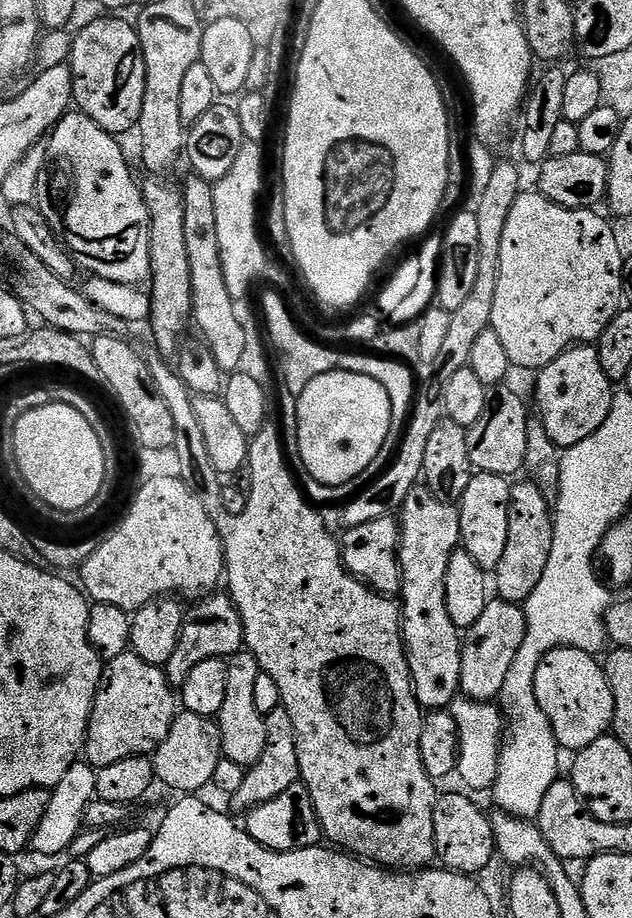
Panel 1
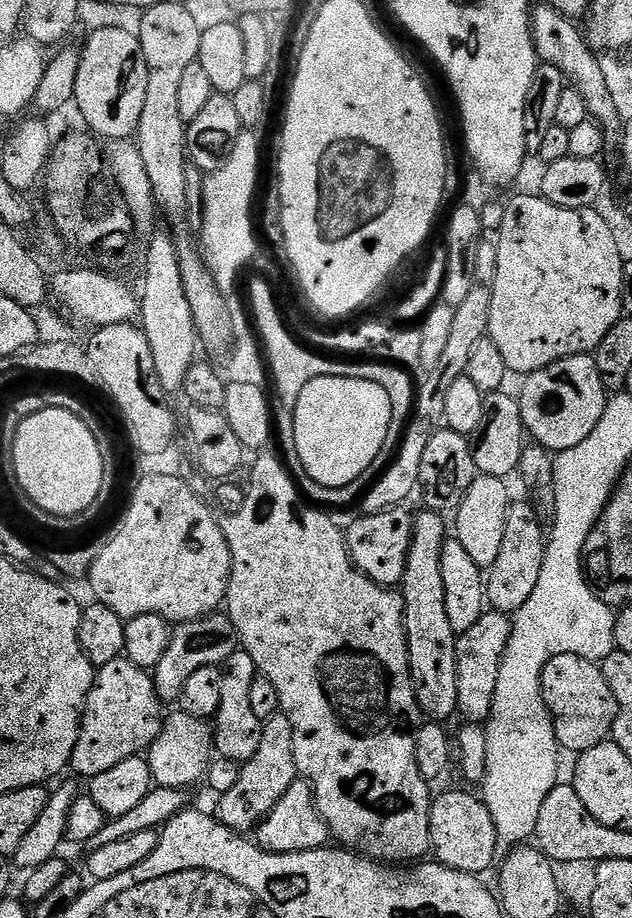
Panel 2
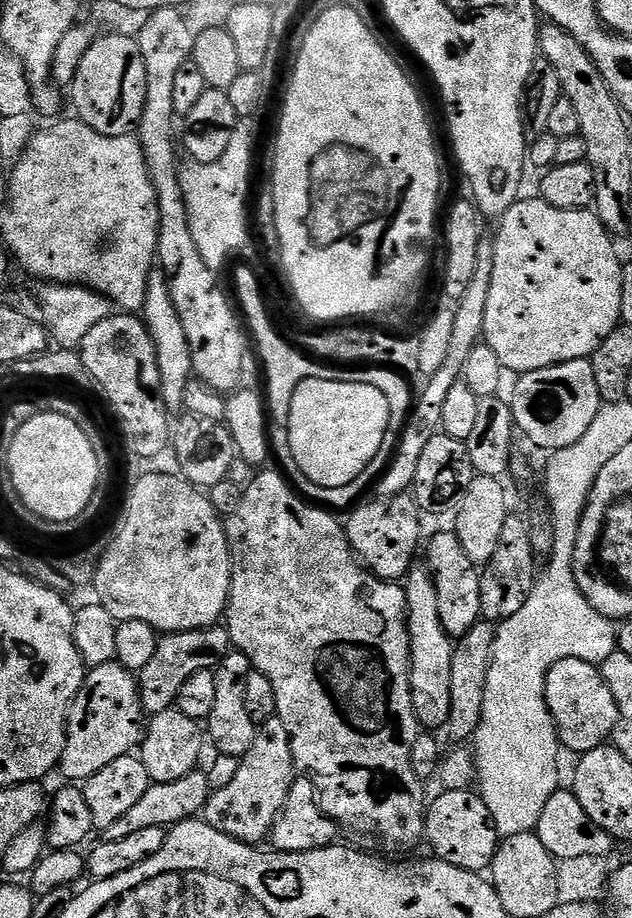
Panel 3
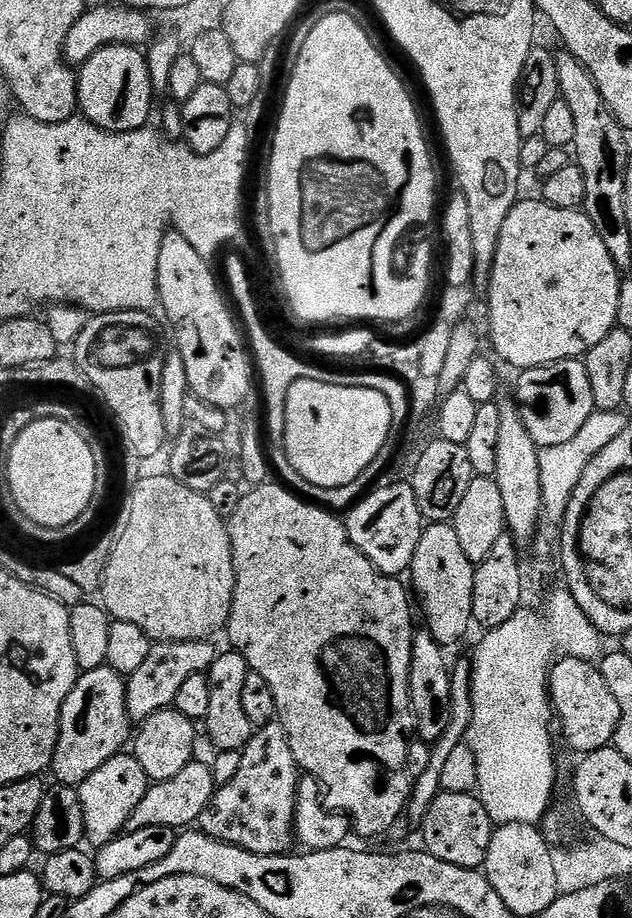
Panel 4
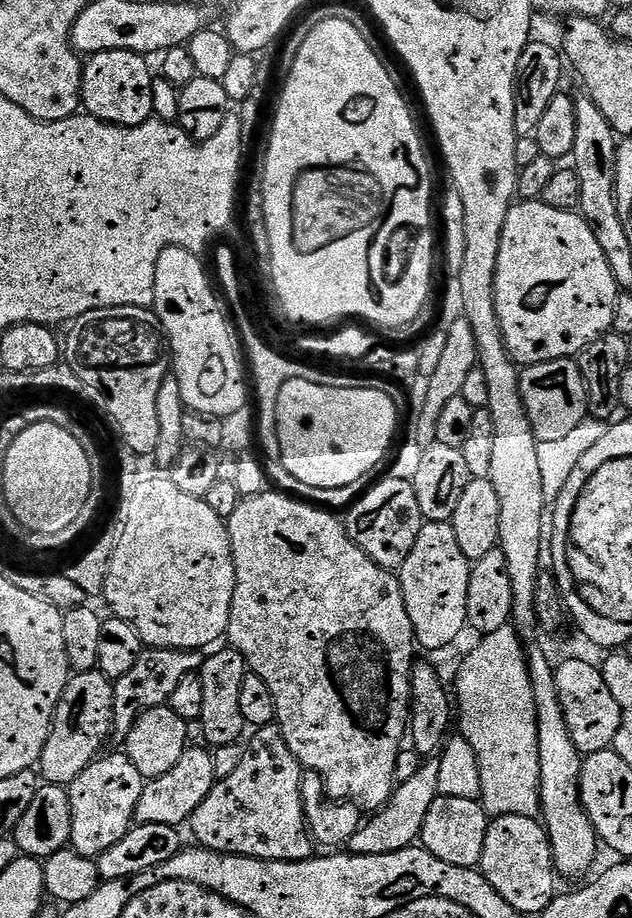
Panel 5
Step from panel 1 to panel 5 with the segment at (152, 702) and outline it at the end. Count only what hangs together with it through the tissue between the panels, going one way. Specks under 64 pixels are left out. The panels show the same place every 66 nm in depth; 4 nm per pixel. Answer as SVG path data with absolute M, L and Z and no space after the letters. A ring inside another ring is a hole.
M98 670L90 672L77 672L71 677L62 694L62 698L56 707L56 713L52 719L52 729L50 738L46 738L46 746L40 755L38 765L39 775L45 784L59 784L61 786L70 786L92 764L93 760L101 755L100 743L110 736L112 727L112 707L114 706L113 681L103 676Z

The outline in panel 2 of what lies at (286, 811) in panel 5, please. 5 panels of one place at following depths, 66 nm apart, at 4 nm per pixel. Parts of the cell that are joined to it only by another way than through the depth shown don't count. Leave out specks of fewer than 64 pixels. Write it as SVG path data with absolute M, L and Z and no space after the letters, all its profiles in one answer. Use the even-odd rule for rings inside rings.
M275 712L272 717L262 723L262 742L258 745L258 751L254 758L250 758L240 765L238 782L225 792L219 793L214 809L214 815L222 826L226 826L232 832L241 834L251 833L259 828L260 822L265 820L278 806L278 798L290 790L290 786L298 779L296 763L294 762L294 730L290 726L290 718L286 718L283 712Z

